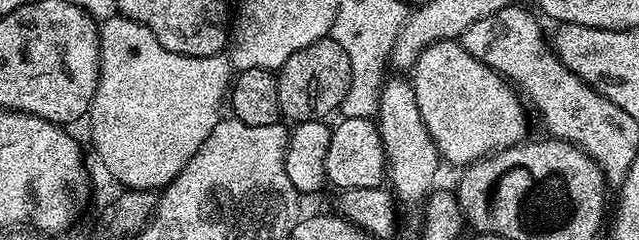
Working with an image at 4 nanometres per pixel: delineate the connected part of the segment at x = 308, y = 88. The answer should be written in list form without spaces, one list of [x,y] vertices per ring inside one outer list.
[[[327,38],[312,42],[312,46],[304,46],[304,50],[296,50],[296,54],[277,69],[276,75],[280,113],[287,121],[326,120],[329,112],[337,113],[341,109],[344,94],[348,94],[352,62],[348,62],[348,54],[344,54],[344,46],[340,46],[340,42]]]

